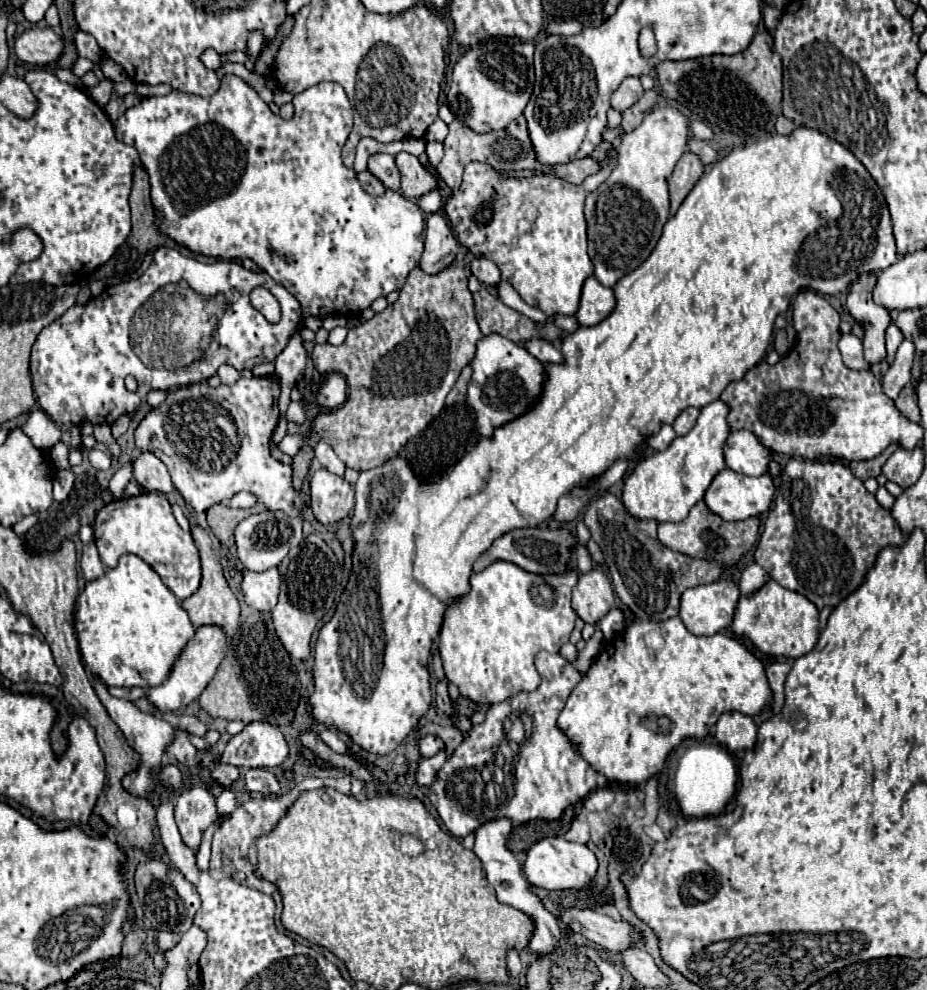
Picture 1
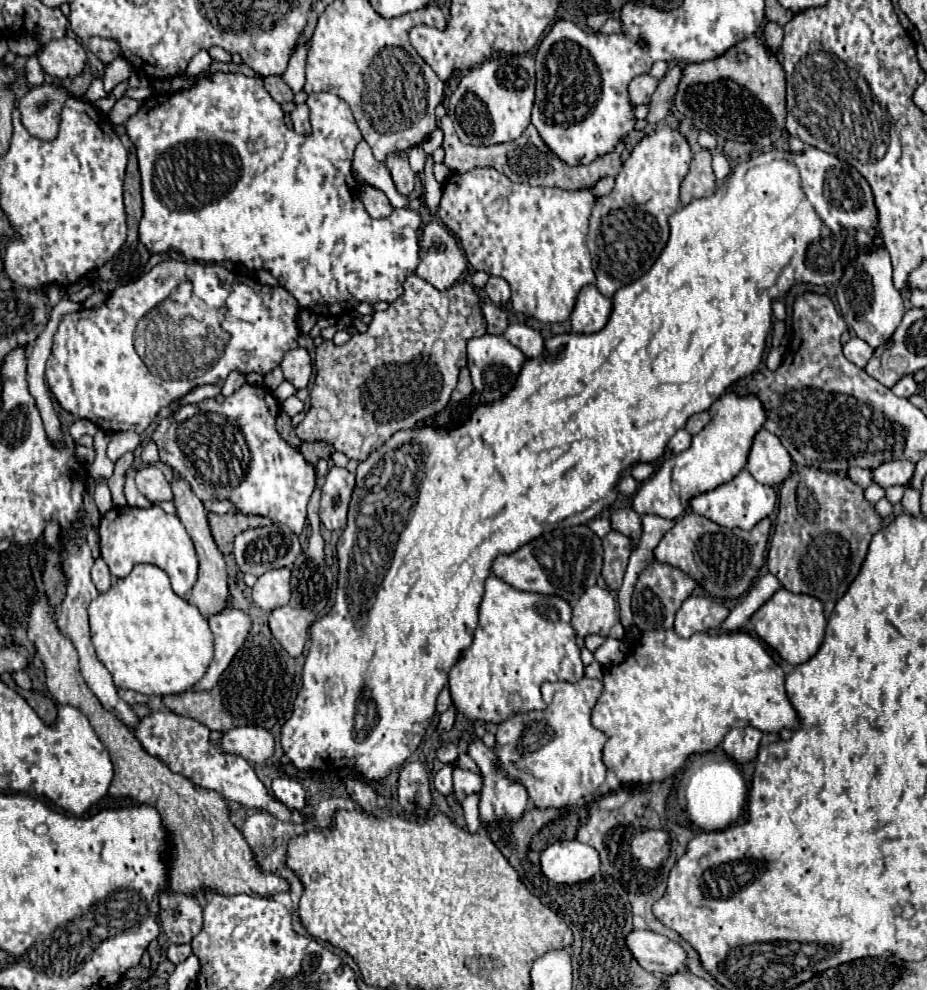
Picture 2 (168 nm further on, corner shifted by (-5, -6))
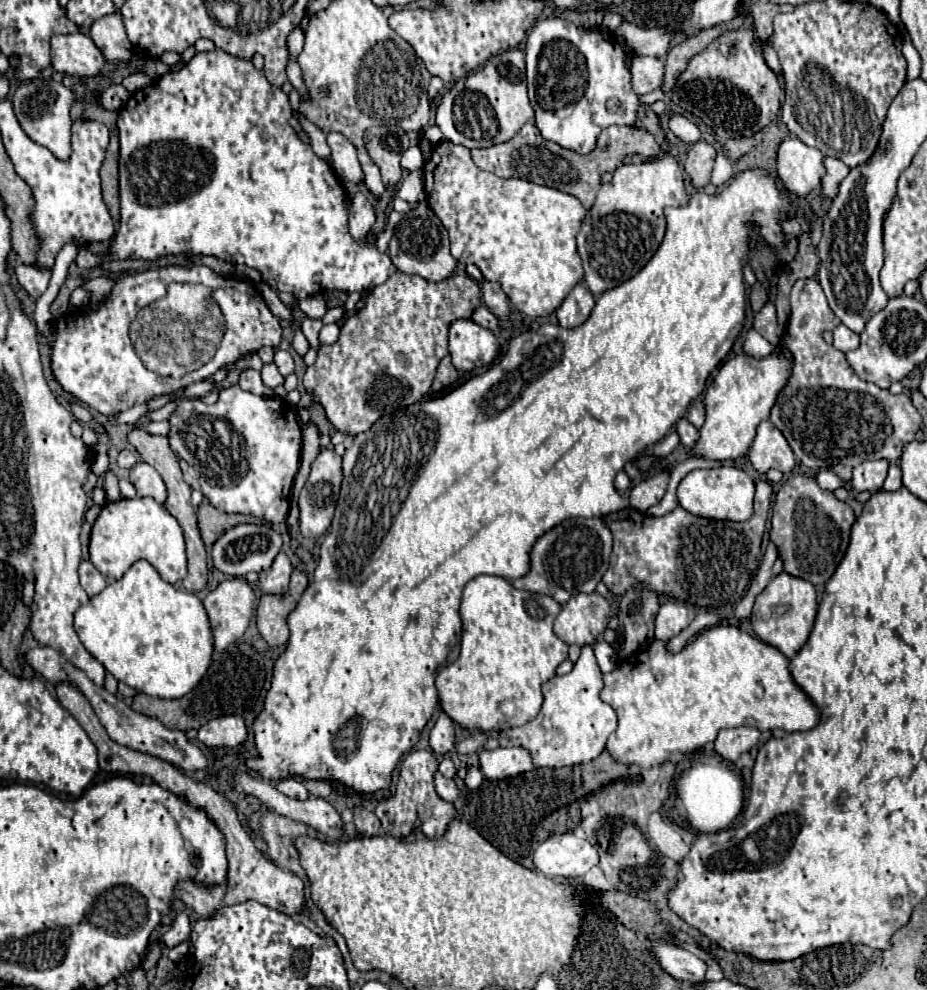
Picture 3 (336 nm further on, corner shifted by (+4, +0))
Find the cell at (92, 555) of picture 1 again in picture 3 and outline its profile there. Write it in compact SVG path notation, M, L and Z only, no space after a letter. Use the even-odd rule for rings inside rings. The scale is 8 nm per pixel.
M89 559L81 561L81 565L79 565L79 577L81 577L81 585L83 585L83 589L87 591L89 597L97 595L107 585L105 577L97 571L97 567Z

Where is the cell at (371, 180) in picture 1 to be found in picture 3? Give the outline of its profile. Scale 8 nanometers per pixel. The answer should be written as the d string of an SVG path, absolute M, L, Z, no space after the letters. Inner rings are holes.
M357 191L351 199L351 209L349 209L349 229L353 237L363 237L371 231L375 225L375 207L369 201L365 191Z

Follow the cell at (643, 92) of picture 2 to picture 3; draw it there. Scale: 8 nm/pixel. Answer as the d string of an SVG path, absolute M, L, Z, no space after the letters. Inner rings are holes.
M633 57L631 65L631 85L637 95L645 95L649 91L659 89L663 83L663 61L655 57Z

